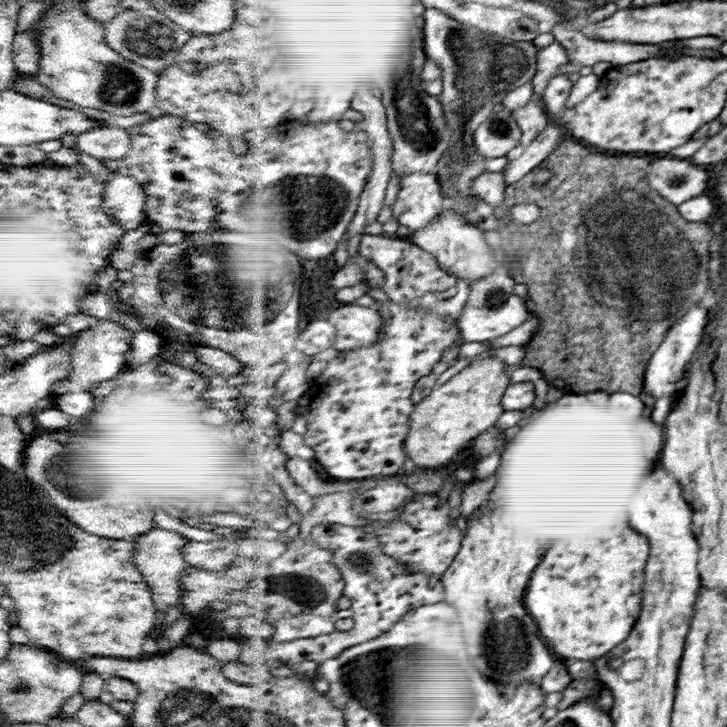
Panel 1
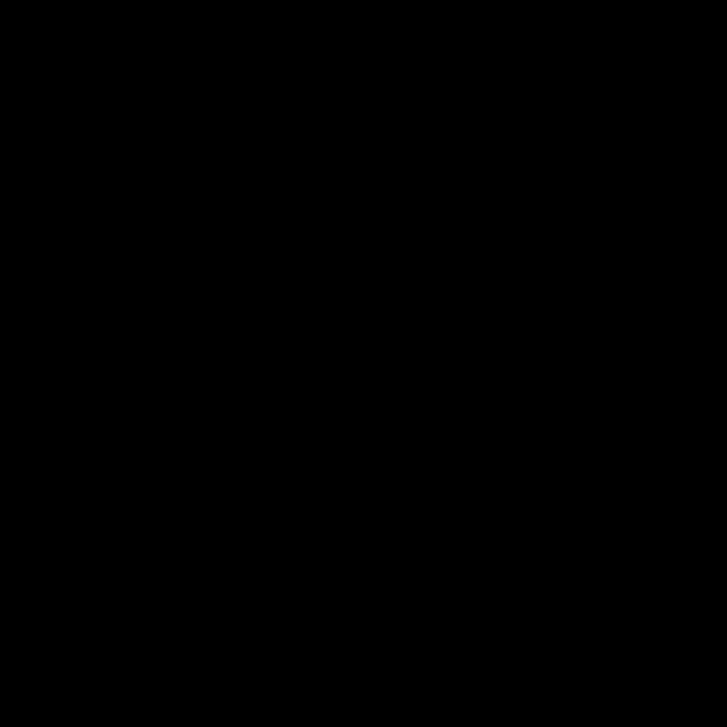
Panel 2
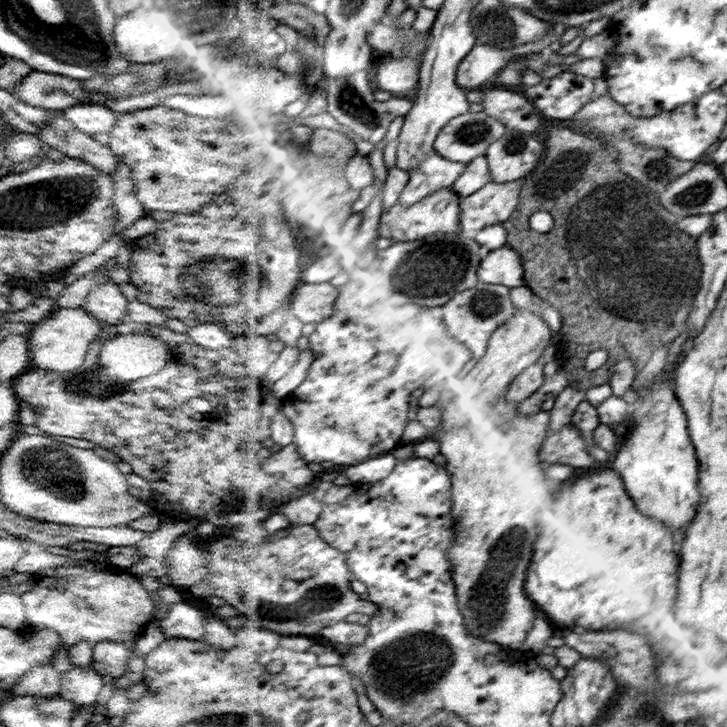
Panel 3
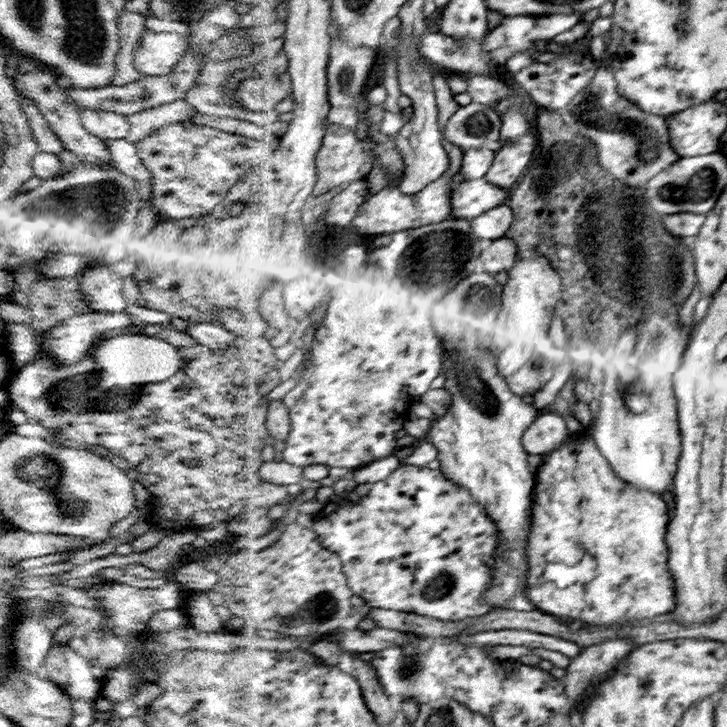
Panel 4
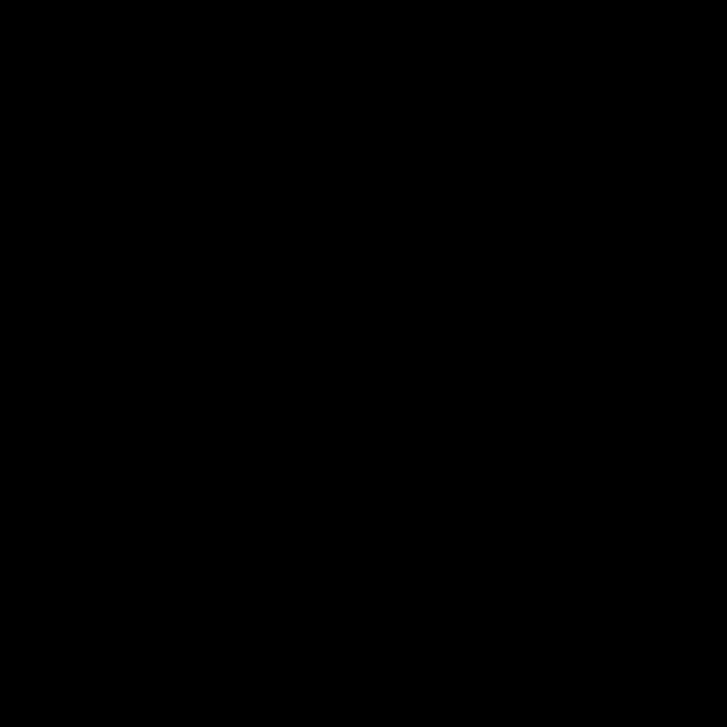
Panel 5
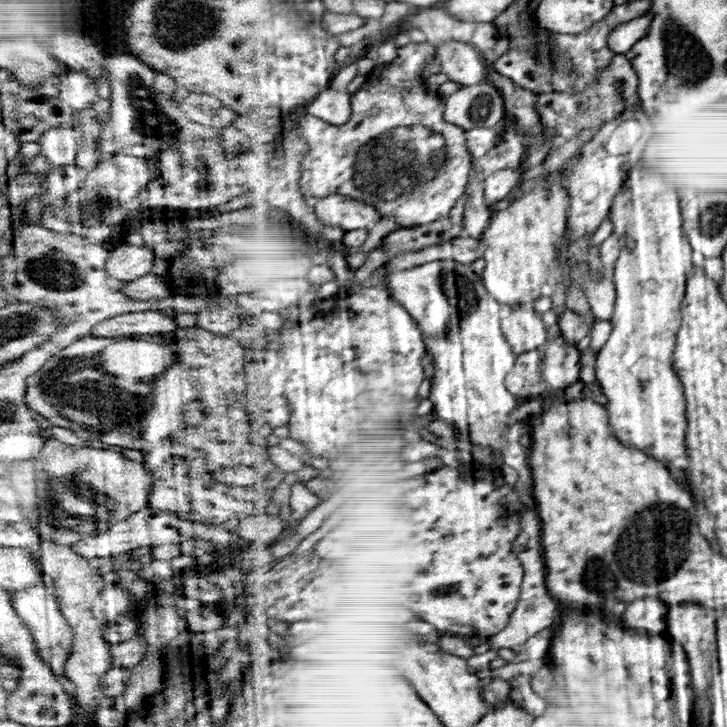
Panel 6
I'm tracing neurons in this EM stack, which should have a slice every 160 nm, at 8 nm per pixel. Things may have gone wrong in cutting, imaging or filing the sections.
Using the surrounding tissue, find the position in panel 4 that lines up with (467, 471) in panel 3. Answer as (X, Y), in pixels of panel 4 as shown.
(465, 478)

